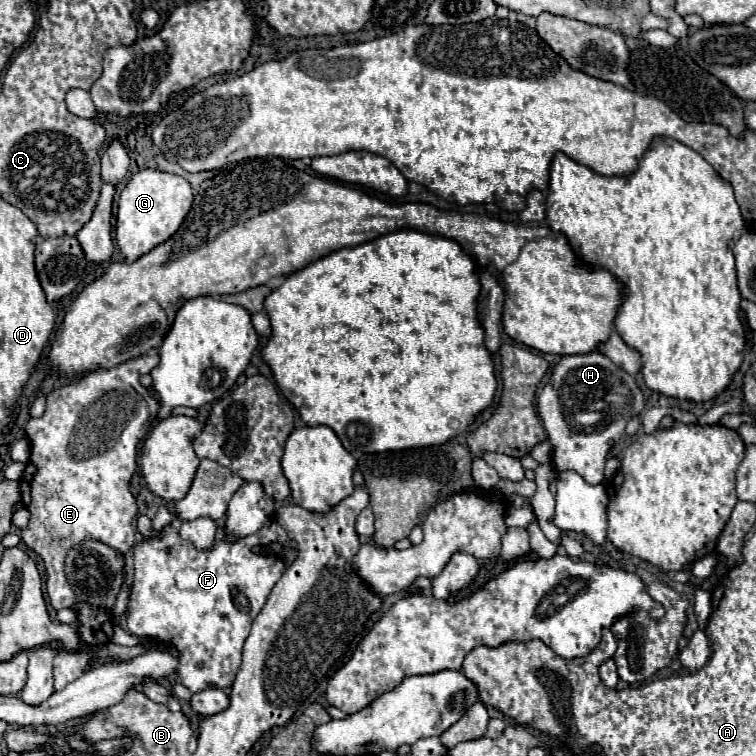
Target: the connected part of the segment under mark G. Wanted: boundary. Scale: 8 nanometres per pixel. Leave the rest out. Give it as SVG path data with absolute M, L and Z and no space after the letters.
M141 169L137 171L131 181L125 185L119 197L119 211L117 211L117 227L115 239L123 253L123 257L131 263L137 261L141 255L151 251L155 245L167 241L183 223L185 215L189 213L193 203L191 185L187 179L157 171L157 169Z

